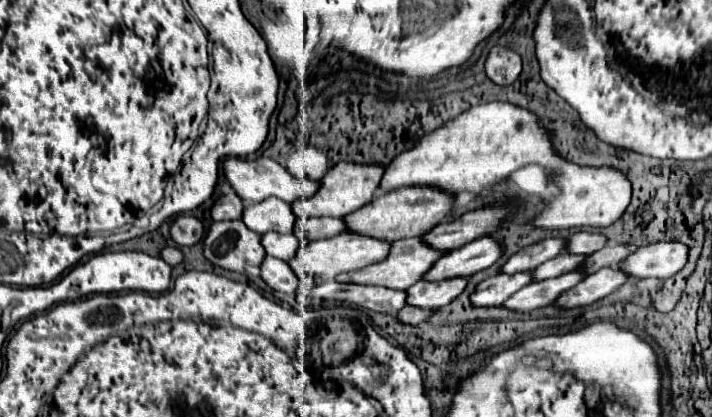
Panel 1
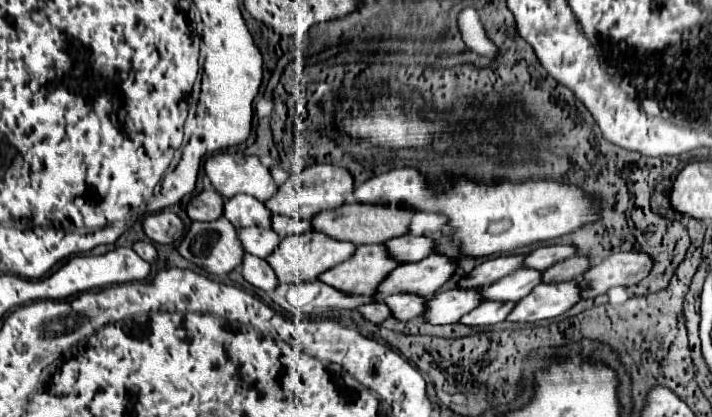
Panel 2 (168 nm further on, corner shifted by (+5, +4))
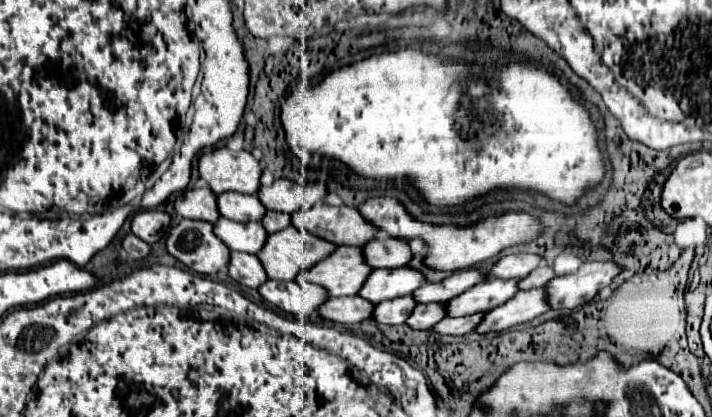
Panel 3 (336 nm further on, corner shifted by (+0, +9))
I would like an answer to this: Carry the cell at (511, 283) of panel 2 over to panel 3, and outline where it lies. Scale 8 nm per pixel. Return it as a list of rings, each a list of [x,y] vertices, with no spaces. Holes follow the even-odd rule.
[[[491,277],[485,283],[479,283],[473,289],[469,289],[467,293],[451,299],[447,303],[447,317],[461,317],[461,315],[473,315],[479,311],[491,311],[503,305],[519,291],[519,281],[521,279],[499,281],[497,277]]]

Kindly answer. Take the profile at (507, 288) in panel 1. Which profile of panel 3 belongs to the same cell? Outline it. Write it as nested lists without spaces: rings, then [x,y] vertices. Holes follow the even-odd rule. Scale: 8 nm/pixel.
[[[421,303],[421,305],[415,307],[415,311],[407,319],[407,323],[413,329],[431,329],[441,319],[447,317],[447,309],[445,307],[447,307],[447,303]]]

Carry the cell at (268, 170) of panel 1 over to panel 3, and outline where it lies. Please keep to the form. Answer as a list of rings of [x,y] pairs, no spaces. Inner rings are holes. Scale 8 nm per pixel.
[[[219,147],[201,155],[199,175],[217,195],[225,191],[255,195],[261,187],[263,169],[249,151],[231,151],[227,147]]]

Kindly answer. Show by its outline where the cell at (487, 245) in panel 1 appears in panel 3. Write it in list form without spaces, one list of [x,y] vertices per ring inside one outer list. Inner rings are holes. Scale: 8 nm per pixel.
[[[409,265],[399,269],[373,269],[359,295],[371,303],[379,303],[393,297],[413,295],[415,289],[419,289],[423,283],[425,275]]]

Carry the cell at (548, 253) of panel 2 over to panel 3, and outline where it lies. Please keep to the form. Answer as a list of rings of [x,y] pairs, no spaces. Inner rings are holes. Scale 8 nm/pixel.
[[[515,253],[515,255],[505,255],[501,259],[497,259],[491,269],[489,275],[499,277],[499,279],[513,279],[513,277],[527,277],[527,273],[531,273],[533,269],[537,269],[543,263],[543,257],[533,255],[533,253]]]

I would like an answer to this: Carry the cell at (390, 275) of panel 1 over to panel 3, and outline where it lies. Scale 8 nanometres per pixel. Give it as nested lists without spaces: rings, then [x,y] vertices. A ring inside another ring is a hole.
[[[341,245],[313,269],[301,271],[297,281],[317,283],[329,291],[329,297],[343,297],[357,295],[371,271],[371,265],[363,261],[363,247]]]

